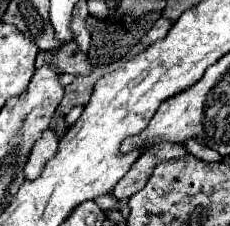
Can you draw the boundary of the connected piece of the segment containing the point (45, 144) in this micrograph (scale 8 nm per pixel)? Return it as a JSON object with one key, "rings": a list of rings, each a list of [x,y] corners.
{"rings":[[[47,129],[47,131],[41,135],[41,139],[33,145],[33,151],[31,151],[31,155],[29,155],[29,161],[27,161],[27,165],[25,165],[25,177],[27,177],[27,181],[33,181],[35,177],[41,175],[45,163],[47,163],[51,157],[55,157],[55,153],[57,153],[57,143],[59,143],[59,139],[55,137],[55,133],[53,133],[51,129]]]}

